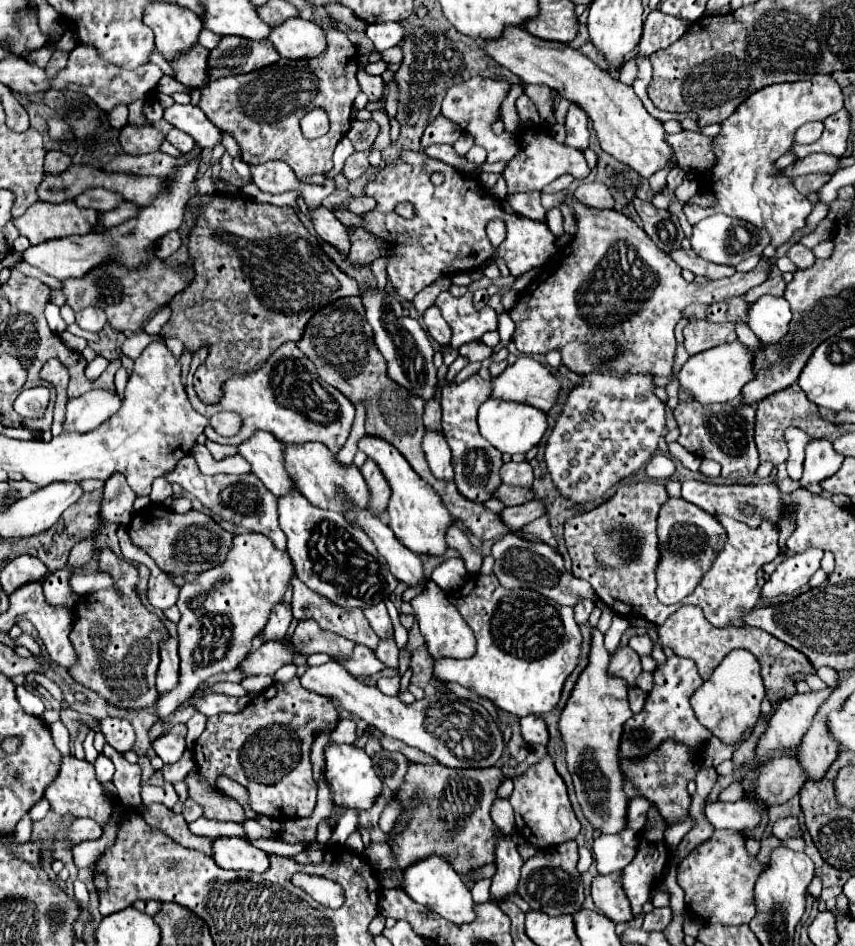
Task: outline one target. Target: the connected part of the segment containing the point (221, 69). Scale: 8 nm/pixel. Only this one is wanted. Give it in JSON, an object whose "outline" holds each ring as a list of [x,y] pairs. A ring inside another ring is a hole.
{"outline":[[[223,37],[219,47],[209,53],[211,81],[227,75],[251,73],[279,61],[271,41],[249,41],[243,37]]]}

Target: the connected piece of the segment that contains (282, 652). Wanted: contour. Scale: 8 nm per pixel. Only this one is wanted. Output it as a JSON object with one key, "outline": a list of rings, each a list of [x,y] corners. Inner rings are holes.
{"outline":[[[267,641],[257,651],[251,651],[251,655],[237,667],[245,677],[253,675],[273,675],[279,667],[293,663],[293,651],[295,647],[285,647],[277,641]]]}

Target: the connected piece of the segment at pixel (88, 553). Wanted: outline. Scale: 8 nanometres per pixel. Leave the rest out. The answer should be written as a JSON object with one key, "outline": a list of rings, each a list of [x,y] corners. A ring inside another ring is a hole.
{"outline":[[[85,539],[73,547],[73,551],[69,555],[69,563],[71,565],[85,565],[85,563],[89,563],[91,557],[93,557],[93,541]]]}

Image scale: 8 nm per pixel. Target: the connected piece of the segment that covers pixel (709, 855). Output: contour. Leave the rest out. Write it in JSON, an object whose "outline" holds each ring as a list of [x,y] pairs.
{"outline":[[[715,829],[709,841],[693,849],[677,867],[677,883],[685,891],[687,913],[695,915],[701,923],[749,923],[757,915],[753,905],[753,887],[761,869],[765,869],[765,865],[747,853],[745,837],[739,831]]]}

